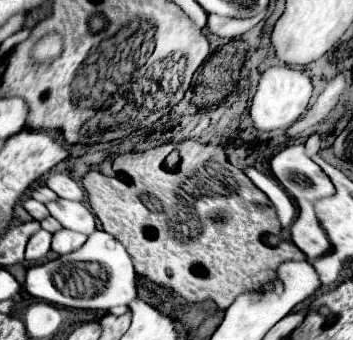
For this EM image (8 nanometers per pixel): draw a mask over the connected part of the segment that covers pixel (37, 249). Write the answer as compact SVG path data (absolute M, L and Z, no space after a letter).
M38 230L38 232L28 240L28 246L26 246L26 260L28 260L28 262L44 260L46 254L50 252L50 240L52 240L52 234L50 234L50 232Z

